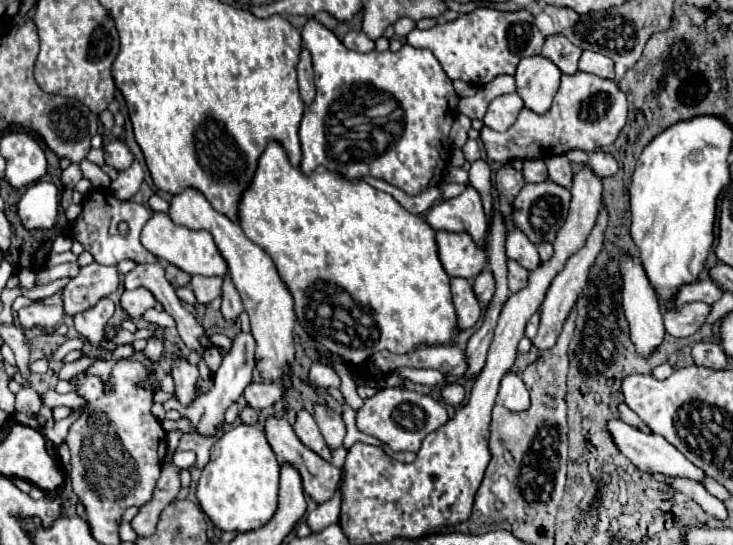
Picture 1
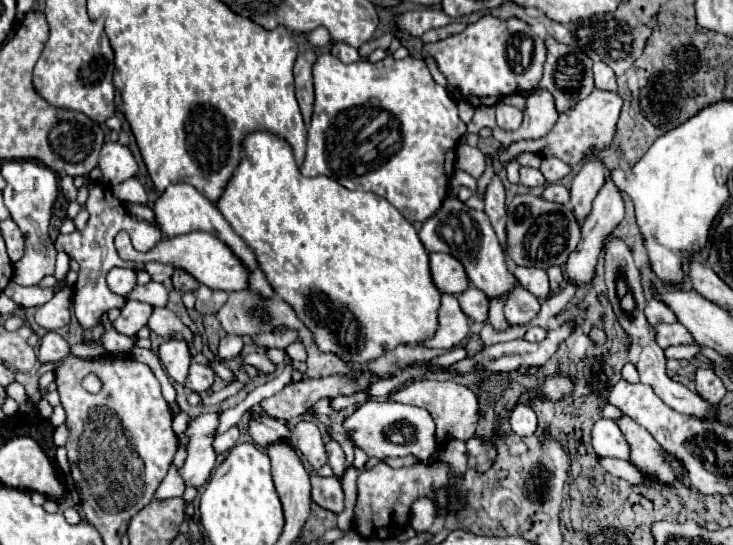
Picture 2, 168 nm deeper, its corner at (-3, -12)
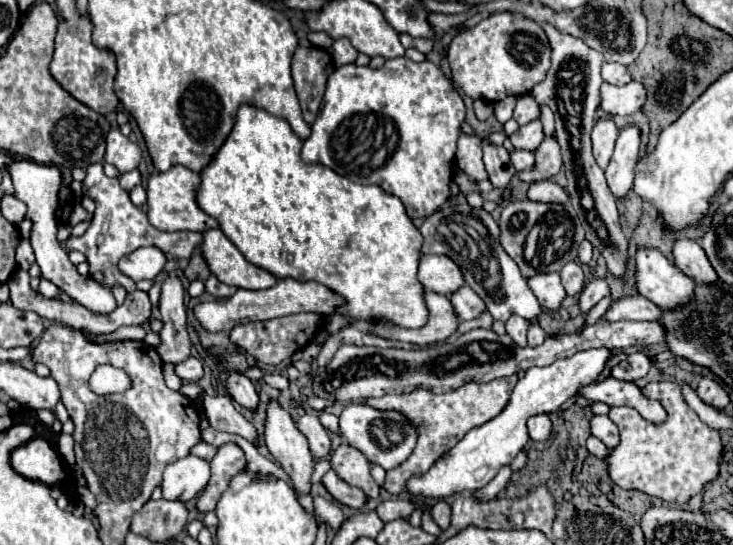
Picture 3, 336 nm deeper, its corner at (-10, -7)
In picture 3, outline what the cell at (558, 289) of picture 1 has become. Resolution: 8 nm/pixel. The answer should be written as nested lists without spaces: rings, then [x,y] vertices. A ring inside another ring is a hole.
[[[628,125],[620,131],[616,139],[616,149],[606,167],[606,181],[616,199],[624,199],[634,185],[634,165],[638,161],[640,131],[634,125]]]

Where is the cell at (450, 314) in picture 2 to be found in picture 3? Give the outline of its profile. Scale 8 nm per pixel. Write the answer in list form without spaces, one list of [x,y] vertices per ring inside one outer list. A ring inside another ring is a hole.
[[[426,291],[424,297],[430,319],[422,329],[400,329],[392,323],[374,323],[374,333],[386,339],[398,339],[420,347],[446,341],[450,335],[456,333],[460,319],[458,315],[454,315],[454,307],[450,307],[450,299],[446,295]]]

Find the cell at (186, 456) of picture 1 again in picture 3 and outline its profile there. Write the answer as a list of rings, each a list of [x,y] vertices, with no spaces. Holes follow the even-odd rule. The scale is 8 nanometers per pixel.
[[[200,441],[198,445],[194,445],[191,450],[191,454],[196,455],[196,457],[202,457],[202,459],[212,459],[216,455],[218,447],[216,445],[210,445],[206,441]]]

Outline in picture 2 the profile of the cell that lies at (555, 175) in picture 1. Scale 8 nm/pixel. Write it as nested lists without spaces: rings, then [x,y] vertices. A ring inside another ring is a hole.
[[[547,184],[547,186],[543,188],[541,198],[547,200],[547,202],[567,204],[567,202],[569,202],[569,190],[567,190],[563,184]]]

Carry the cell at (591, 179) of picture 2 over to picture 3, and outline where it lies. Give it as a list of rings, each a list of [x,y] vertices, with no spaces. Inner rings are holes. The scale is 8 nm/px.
[[[600,119],[592,129],[592,151],[596,163],[606,169],[614,153],[614,143],[618,139],[618,127],[610,119]]]

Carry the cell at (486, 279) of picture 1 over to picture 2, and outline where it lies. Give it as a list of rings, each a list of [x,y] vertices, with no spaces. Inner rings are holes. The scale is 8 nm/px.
[[[469,286],[465,292],[461,292],[459,296],[459,306],[465,312],[465,316],[473,322],[485,322],[487,320],[487,312],[489,312],[489,300],[487,296],[483,296],[483,292],[479,292],[479,288]]]

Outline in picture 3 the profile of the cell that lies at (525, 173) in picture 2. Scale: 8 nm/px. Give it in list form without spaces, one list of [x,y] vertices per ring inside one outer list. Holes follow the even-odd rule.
[[[512,151],[510,159],[512,159],[512,165],[516,167],[516,171],[534,169],[534,153],[532,151]]]

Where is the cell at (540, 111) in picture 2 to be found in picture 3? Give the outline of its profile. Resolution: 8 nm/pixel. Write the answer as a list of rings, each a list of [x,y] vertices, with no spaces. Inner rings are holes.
[[[536,119],[534,123],[526,123],[522,125],[516,133],[512,133],[508,137],[512,141],[512,145],[516,149],[526,149],[526,151],[536,151],[538,145],[544,141],[544,129],[540,119]]]

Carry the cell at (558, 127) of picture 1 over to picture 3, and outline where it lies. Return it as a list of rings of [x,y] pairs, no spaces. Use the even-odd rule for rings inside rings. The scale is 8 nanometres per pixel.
[[[630,81],[628,85],[616,87],[610,83],[602,83],[600,87],[600,109],[606,115],[632,115],[646,101],[646,91],[642,83]]]

